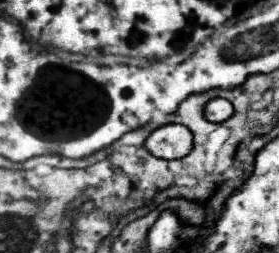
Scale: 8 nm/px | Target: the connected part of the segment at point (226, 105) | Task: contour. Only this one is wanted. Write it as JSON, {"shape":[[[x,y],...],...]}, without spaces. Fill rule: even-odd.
{"shape":[[[216,98],[206,106],[206,118],[210,122],[220,124],[220,122],[226,122],[228,118],[232,118],[232,116],[234,116],[234,106],[224,98]]]}

